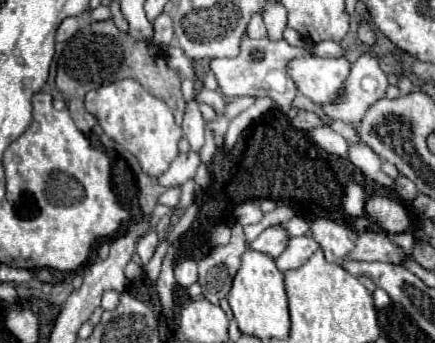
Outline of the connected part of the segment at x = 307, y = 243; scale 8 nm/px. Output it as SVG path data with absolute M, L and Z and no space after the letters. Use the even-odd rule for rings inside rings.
M309 236L291 238L285 252L281 252L281 256L275 260L275 264L281 272L289 272L289 268L301 268L301 264L305 264L305 260L309 260L309 256L317 248L319 248L317 242Z

